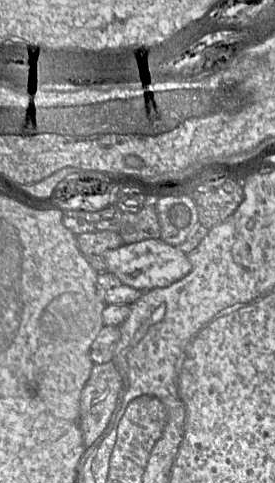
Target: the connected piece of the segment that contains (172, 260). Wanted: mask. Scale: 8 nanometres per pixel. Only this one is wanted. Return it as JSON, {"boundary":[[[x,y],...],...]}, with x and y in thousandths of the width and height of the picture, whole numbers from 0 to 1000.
{"boundary":[[[578,493],[447,505],[429,513],[375,522],[364,530],[385,545],[385,561],[415,567],[444,586],[520,605],[607,594],[695,561],[680,526],[662,522],[647,509],[607,505]]]}

